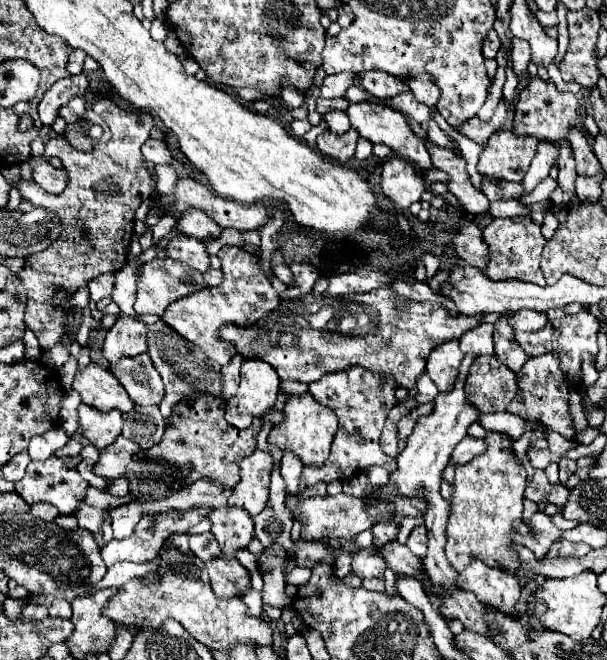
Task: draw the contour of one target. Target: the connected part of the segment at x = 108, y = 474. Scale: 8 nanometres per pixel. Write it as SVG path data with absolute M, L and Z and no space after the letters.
M117 436L107 450L99 452L99 460L93 466L93 472L101 478L121 478L125 466L133 460L133 452L141 450L135 442L127 440L125 436Z

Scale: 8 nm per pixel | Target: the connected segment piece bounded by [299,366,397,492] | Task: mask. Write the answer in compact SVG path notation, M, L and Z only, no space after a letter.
M351 366L347 370L329 372L325 378L311 382L309 392L325 406L335 408L335 414L339 416L339 430L333 438L329 458L323 462L323 466L303 466L299 492L305 488L314 486L319 482L329 484L333 480L345 480L357 470L367 470L369 466L381 466L387 472L393 472L397 468L395 460L387 454L383 454L379 446L379 436L383 430L383 424L388 417L387 412L397 404L395 398L397 384L387 374L373 374L363 366Z

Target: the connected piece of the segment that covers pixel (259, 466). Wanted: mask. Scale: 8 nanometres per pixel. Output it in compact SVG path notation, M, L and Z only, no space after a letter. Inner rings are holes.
M255 450L249 458L243 458L239 462L239 484L233 488L233 494L229 498L231 506L245 508L251 516L257 516L269 496L269 476L273 470L273 460L269 452Z

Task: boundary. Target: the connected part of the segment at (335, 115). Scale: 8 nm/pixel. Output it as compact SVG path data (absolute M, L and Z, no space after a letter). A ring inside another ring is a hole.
M336 110L329 112L323 116L329 129L339 136L343 135L347 130L351 128L348 116L345 111Z

